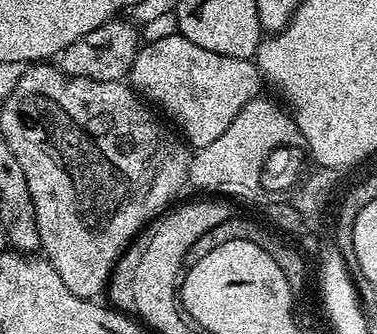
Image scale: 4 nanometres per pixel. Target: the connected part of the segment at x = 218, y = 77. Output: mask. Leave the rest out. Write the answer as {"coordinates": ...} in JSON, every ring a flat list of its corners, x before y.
{"coordinates":[[179,34,160,36,149,44,147,41,141,47,140,53,134,58,130,84,141,97,149,101,157,100,164,107,163,115,179,129,183,139,193,149,210,146,210,142,214,142,214,138,218,138,218,134,222,134,222,130,226,130,226,126,234,122,234,114,238,114,238,110,242,110,246,102,250,102,262,92,260,70,252,60,226,58,226,54,214,54,214,50,202,50,202,46,194,46,194,42]]}

